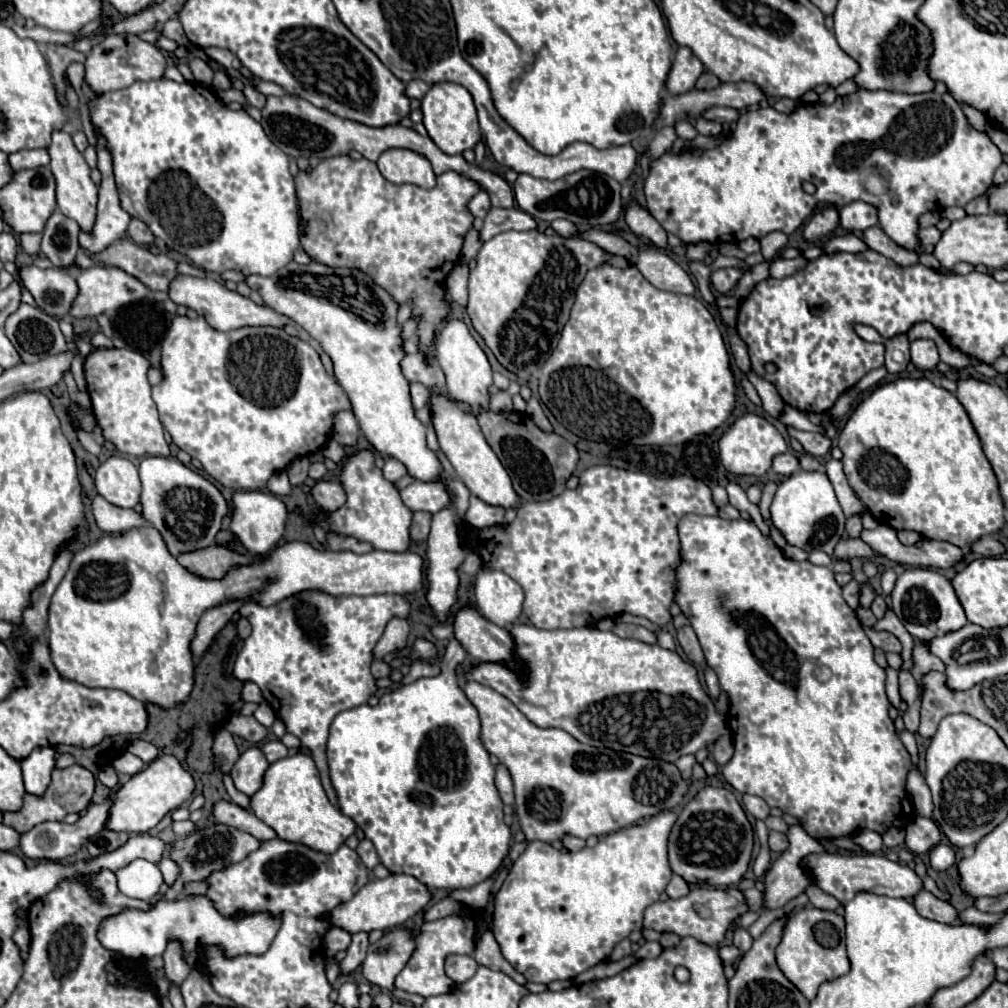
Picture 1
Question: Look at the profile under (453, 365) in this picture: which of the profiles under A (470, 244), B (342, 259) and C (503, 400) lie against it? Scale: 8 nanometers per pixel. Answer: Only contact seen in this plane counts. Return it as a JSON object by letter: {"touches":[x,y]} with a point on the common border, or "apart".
{"A":"apart","B":{"touches":[434,334]},"C":{"touches":[488,399]}}

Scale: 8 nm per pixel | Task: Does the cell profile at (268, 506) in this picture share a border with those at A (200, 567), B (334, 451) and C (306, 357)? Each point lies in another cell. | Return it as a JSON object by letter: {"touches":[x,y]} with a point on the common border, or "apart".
{"A":{"touches":[251,556]},"B":"apart","C":{"touches":[249,490]}}

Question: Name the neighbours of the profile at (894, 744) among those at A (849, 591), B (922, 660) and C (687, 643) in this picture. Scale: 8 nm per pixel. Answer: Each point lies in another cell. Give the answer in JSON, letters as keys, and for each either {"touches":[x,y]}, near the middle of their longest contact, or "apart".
{"A":{"touches":[846,601]},"B":"apart","C":{"touches":[698,641]}}

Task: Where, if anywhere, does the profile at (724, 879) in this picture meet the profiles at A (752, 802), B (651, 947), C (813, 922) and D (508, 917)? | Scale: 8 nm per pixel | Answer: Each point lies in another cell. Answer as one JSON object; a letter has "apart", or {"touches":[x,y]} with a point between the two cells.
{"A":{"touches":[745,810]},"B":"apart","C":"apart","D":{"touches":[667,844]}}

